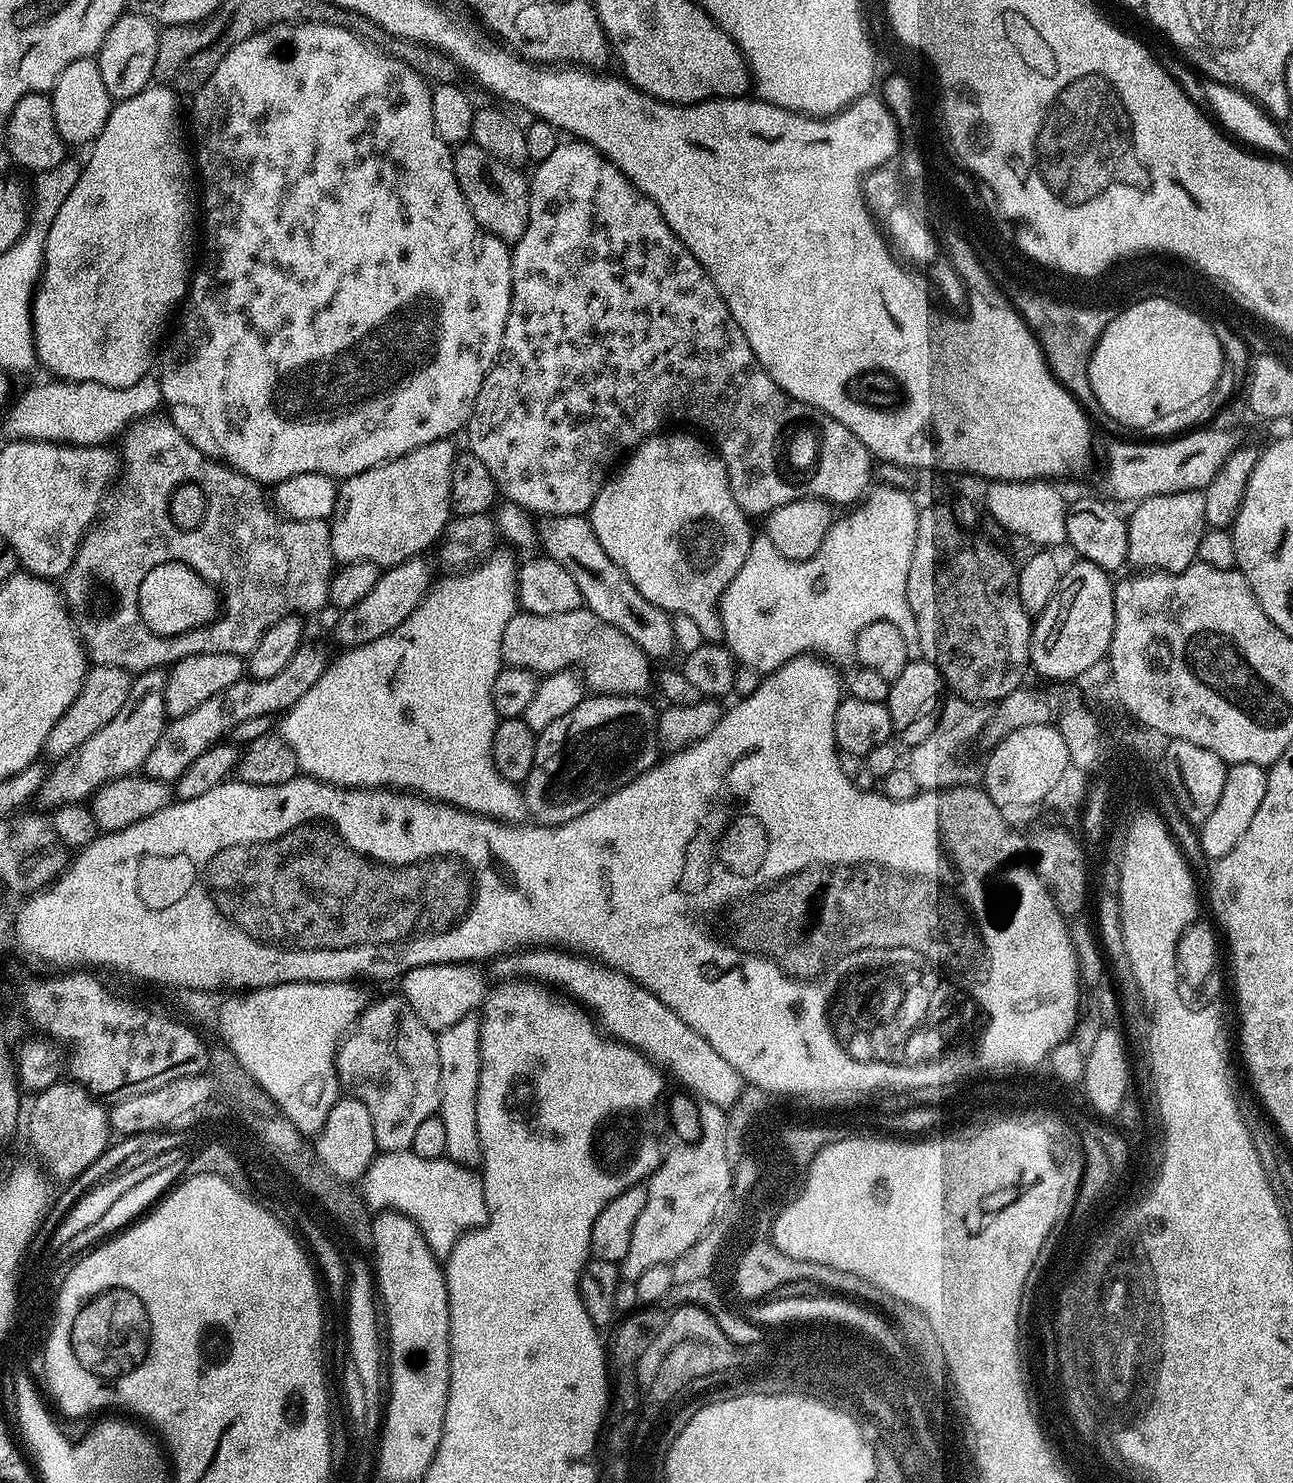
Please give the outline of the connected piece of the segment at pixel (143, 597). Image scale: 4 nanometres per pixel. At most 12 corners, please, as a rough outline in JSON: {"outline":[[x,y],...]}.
{"outline":[[160,563],[138,590],[143,624],[180,636],[213,623],[217,591],[184,563]]}

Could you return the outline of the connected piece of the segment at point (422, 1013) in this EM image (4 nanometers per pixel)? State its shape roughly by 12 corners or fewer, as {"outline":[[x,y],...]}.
{"outline":[[436,963],[401,977],[400,994],[439,1034],[483,1007],[475,963]]}

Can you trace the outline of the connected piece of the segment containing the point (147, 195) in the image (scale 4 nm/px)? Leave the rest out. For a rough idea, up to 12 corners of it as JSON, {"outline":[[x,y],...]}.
{"outline":[[177,93],[119,101],[50,226],[39,367],[134,386],[188,295]]}

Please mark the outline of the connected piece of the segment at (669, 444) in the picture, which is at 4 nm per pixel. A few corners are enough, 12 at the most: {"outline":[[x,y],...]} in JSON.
{"outline":[[699,435],[641,440],[590,513],[642,598],[720,642],[754,542]]}

